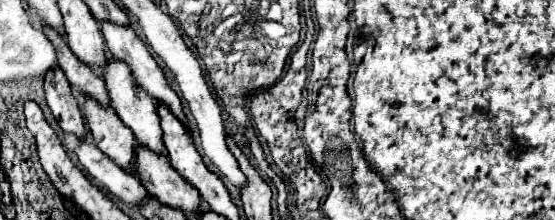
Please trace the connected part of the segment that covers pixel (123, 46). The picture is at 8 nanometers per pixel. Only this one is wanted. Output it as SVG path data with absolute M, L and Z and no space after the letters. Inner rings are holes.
M104 22L104 26L100 26L100 28L102 28L102 34L104 34L104 40L106 40L106 46L108 46L108 50L112 52L112 56L114 56L116 60L124 62L126 66L130 66L134 82L136 82L136 84L138 84L146 94L150 94L156 102L168 106L168 110L170 110L170 112L172 112L172 114L174 114L174 116L176 116L176 118L178 118L178 120L188 128L188 120L186 120L186 116L184 116L184 112L182 112L182 104L180 104L178 94L168 86L162 68L160 68L158 62L150 56L150 52L148 52L146 46L142 44L142 40L134 34L134 30L132 30L130 26L112 26L112 24L108 24L108 22Z

